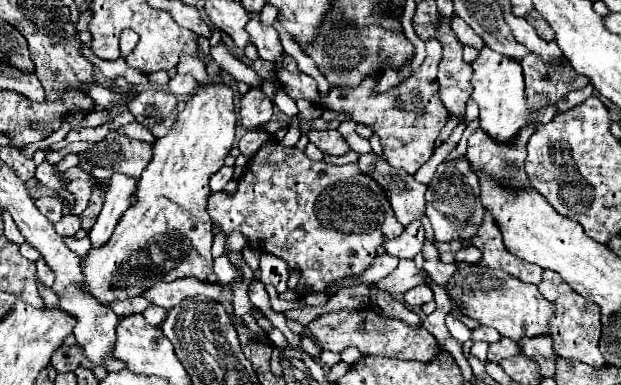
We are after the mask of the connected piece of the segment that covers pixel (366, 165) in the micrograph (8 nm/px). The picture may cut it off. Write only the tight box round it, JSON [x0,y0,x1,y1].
[358,154,426,224]

